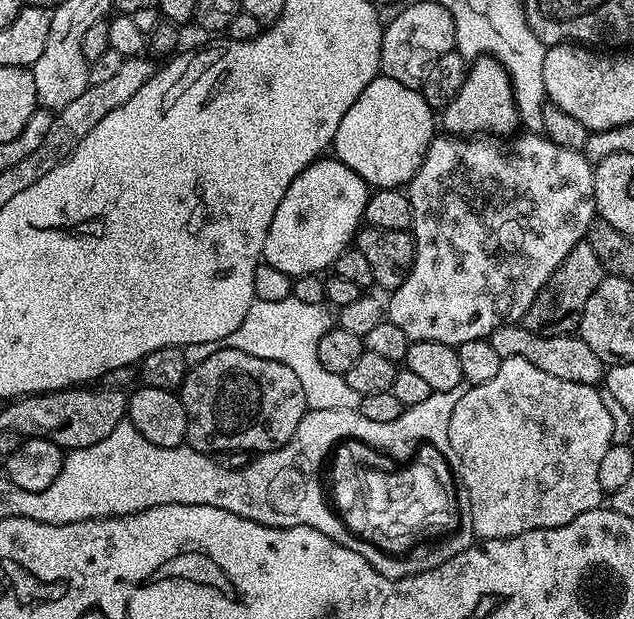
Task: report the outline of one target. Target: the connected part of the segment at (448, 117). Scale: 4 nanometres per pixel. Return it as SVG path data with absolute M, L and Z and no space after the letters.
M479 56L477 60L469 65L466 73L464 86L460 86L460 94L448 106L441 109L440 124L447 133L452 136L465 136L467 138L478 138L483 134L489 134L494 138L506 138L517 133L520 128L520 117L518 115L518 104L514 101L514 83L510 81L510 75L504 70L504 66L493 56Z

